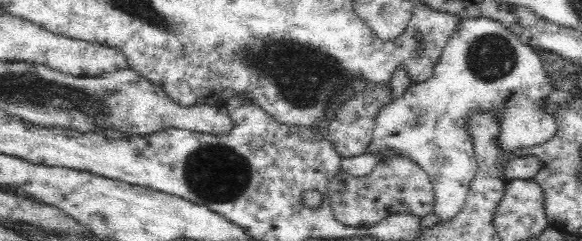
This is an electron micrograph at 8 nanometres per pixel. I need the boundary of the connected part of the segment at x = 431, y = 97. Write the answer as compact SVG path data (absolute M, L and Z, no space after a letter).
M458 16L457 28L441 51L441 59L434 65L433 71L430 79L413 83L400 97L380 110L367 153L380 152L385 148L394 149L402 153L404 158L410 158L418 164L431 179L435 192L433 212L440 217L440 223L444 223L460 213L469 193L470 182L477 174L474 144L467 131L467 122L472 114L478 114L479 111L482 114L498 113L501 131L497 141L500 141L500 149L505 152L550 141L557 132L557 123L552 115L537 107L538 101L554 89L554 85L550 85L550 77L546 77L546 69L542 68L538 53L534 53L530 45L518 39L499 21L487 17Z

